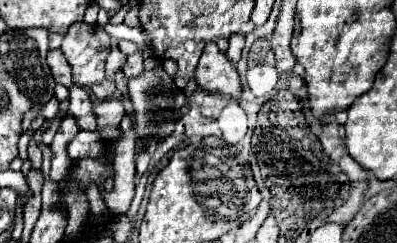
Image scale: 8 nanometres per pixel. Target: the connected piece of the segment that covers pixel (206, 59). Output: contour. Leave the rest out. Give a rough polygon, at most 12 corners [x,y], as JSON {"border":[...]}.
{"border":[[214,43],[200,57],[196,81],[210,93],[242,97],[236,65]]}

